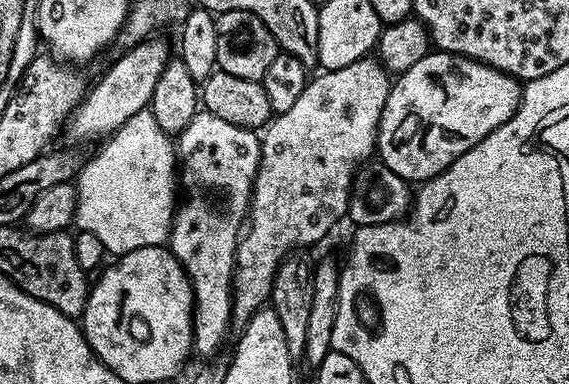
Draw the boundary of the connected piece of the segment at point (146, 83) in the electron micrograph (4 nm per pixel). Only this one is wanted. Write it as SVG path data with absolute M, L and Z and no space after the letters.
M152 37L133 44L98 81L89 88L81 104L67 121L67 134L82 143L104 139L119 129L132 115L147 108L161 71L170 60L167 45Z

